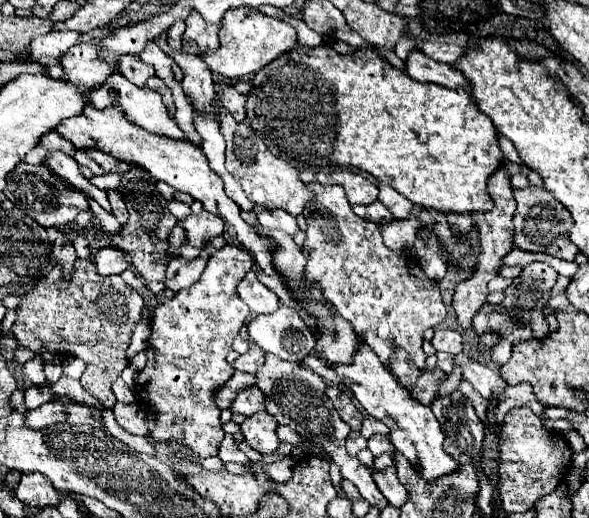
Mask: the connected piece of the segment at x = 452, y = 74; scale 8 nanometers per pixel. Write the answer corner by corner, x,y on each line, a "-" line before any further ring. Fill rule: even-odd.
413,51
409,57
407,57
407,73
409,77
413,79
419,79
419,81
425,81
425,83
437,83
437,85
443,85
447,89
453,89
453,87
463,87
469,95
473,93
471,87
469,87
469,81
461,75
461,71
457,71
455,67
447,65
447,63
439,63
427,55
423,55
423,51

